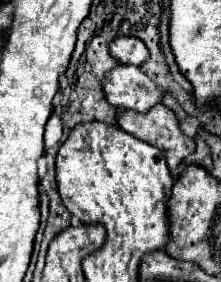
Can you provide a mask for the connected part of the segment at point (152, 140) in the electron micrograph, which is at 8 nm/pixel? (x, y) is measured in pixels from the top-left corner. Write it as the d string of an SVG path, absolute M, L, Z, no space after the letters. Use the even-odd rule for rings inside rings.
M155 104L151 110L147 110L147 114L141 114L141 112L133 112L133 110L119 110L117 114L117 124L119 128L123 128L125 132L129 132L131 136L159 148L167 160L167 166L173 174L173 178L179 176L179 164L185 156L189 156L191 152L195 152L195 142L193 138L185 136L181 130L179 130L179 122L177 122L177 116L173 110L169 110L165 104Z

